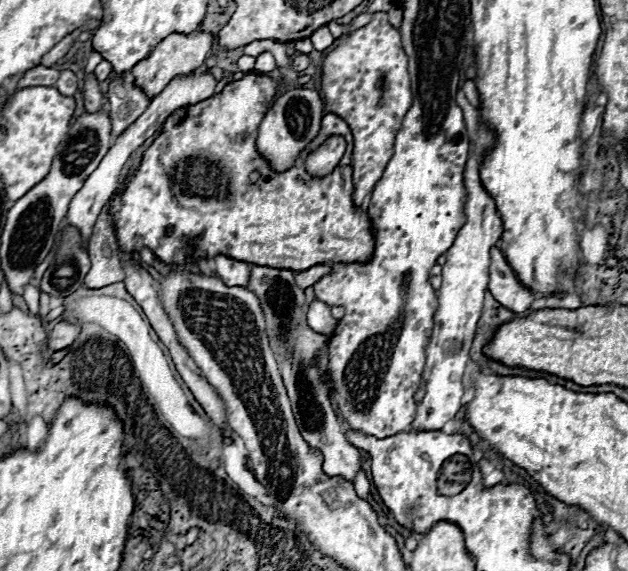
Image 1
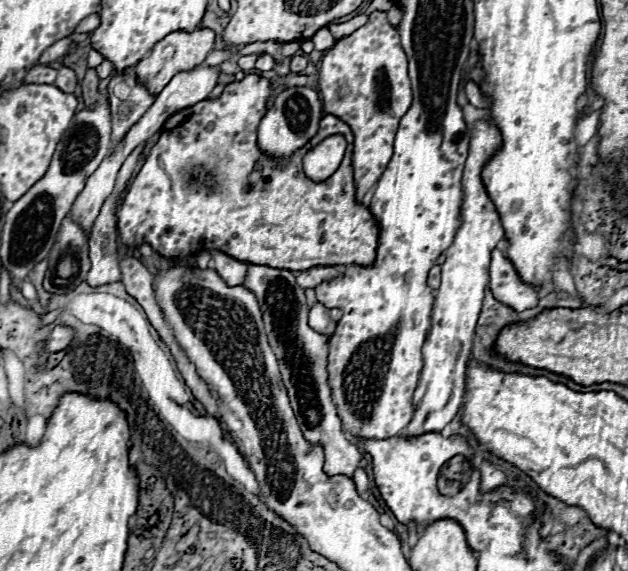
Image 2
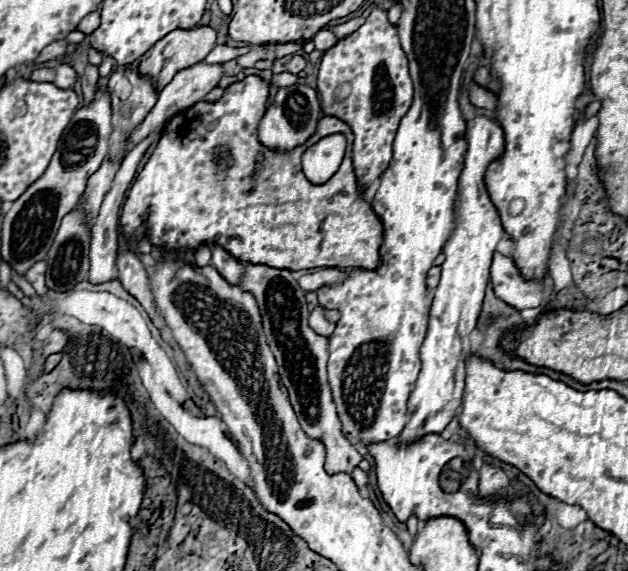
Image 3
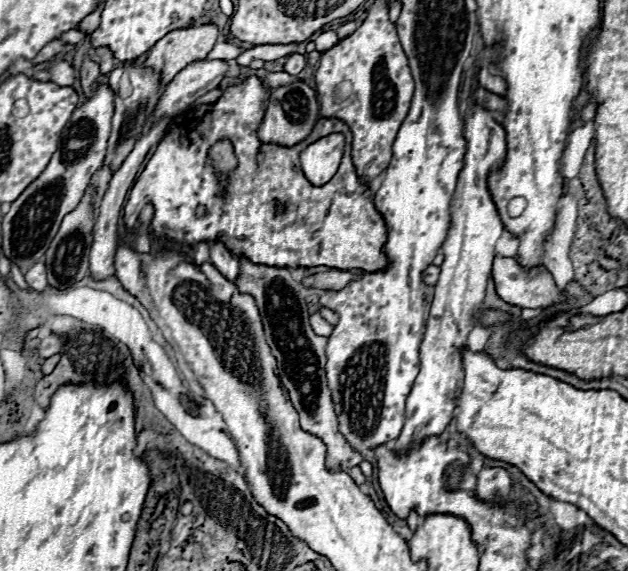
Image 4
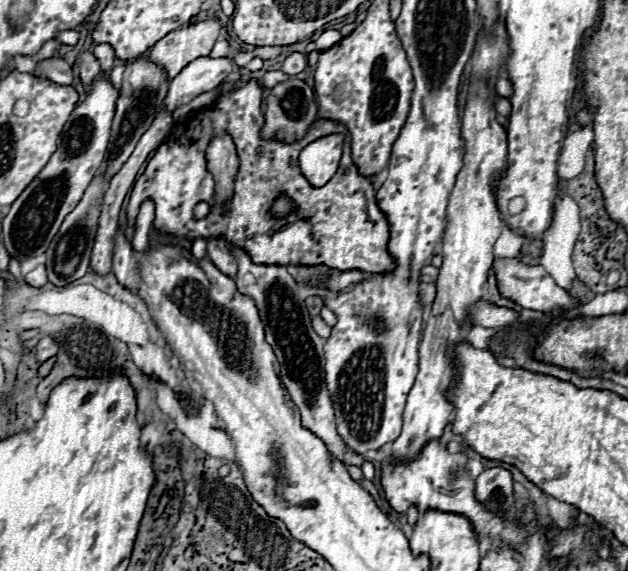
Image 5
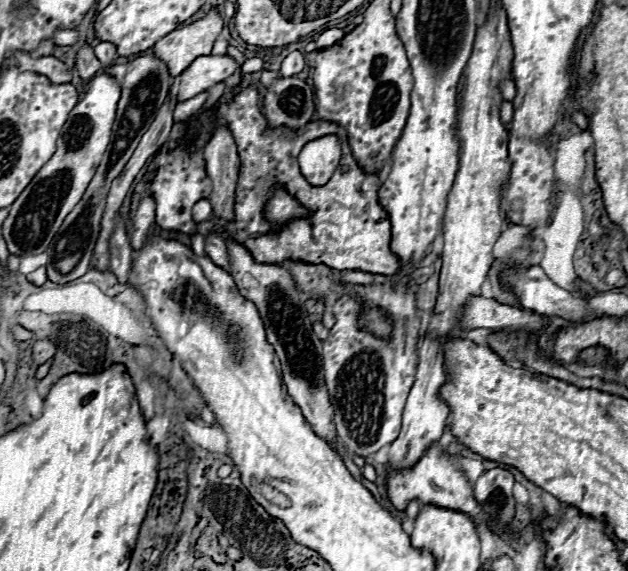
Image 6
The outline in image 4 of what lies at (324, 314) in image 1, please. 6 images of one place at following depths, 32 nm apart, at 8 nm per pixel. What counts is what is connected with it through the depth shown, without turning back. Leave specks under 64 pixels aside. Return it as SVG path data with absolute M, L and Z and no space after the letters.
M314 312L312 316L310 316L310 326L314 328L314 332L318 334L318 336L330 336L332 334L332 324L328 324L322 316L320 316L320 312Z

